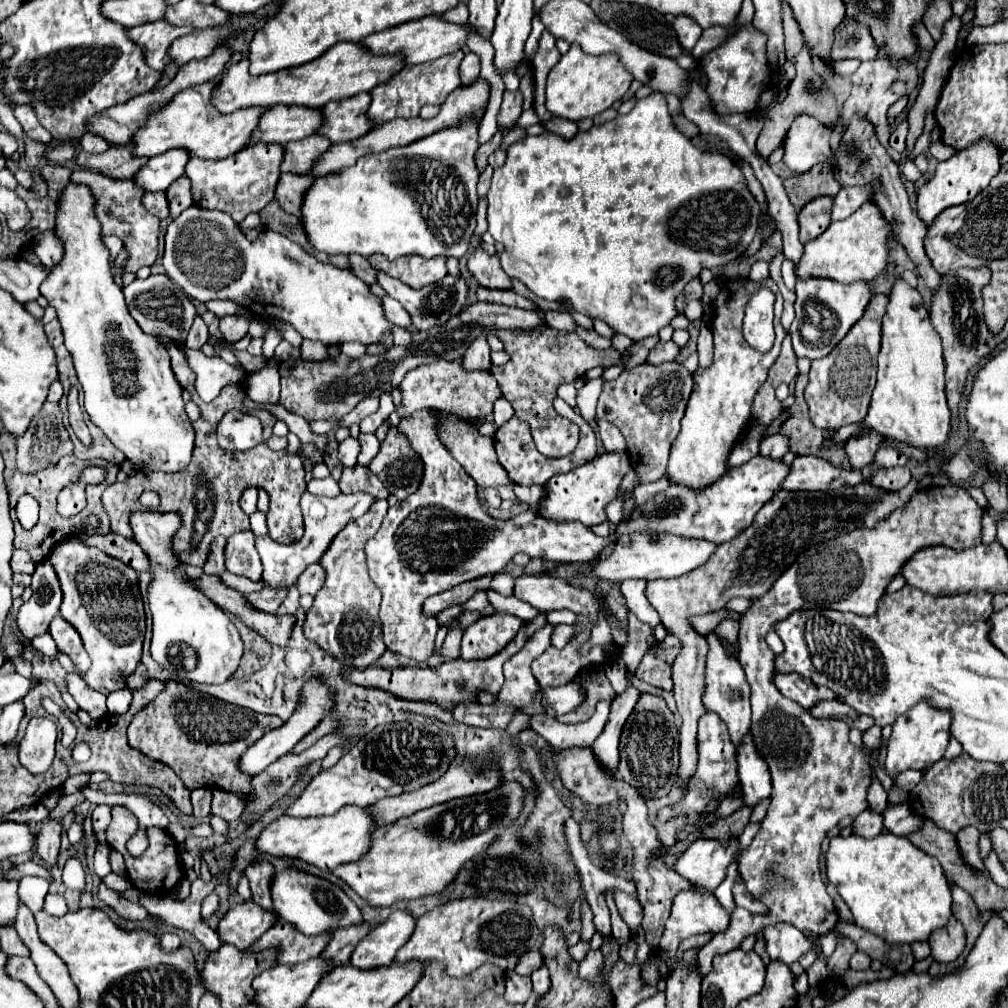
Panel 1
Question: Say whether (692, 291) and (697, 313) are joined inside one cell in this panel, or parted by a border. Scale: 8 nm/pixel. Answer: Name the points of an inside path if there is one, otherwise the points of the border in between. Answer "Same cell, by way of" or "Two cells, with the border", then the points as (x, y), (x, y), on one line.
Two cells, with the border (683, 313), (689, 302), (691, 302), (692, 300), (701, 299)

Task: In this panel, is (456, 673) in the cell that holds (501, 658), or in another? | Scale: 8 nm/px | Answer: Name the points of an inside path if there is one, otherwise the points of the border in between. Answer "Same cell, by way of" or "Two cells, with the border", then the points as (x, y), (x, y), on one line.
Same cell, by way of (477, 665), (454, 670)

